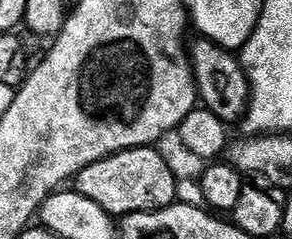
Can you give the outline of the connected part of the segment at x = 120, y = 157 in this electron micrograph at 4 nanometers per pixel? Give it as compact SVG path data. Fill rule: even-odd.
M155 147L123 149L112 157L85 167L73 179L73 189L91 199L112 218L122 219L130 213L152 213L176 204L176 177Z

